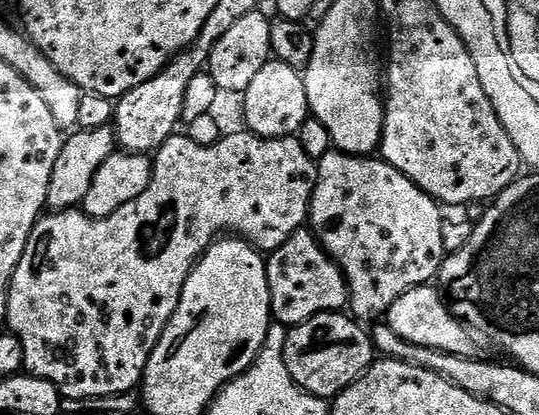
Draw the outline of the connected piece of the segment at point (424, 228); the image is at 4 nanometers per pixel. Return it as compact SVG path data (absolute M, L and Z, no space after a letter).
M333 148L328 151L326 156L318 159L316 187L312 193L312 207L308 209L310 229L319 238L320 245L332 257L336 267L341 270L345 280L348 282L348 306L350 307L351 317L364 324L369 324L368 322L372 321L372 323L375 323L387 315L388 309L392 307L394 300L398 300L398 296L402 296L419 286L429 285L439 275L440 266L444 263L446 257L446 249L444 250L444 222L440 219L439 209L441 210L441 207L436 199L431 198L422 188L418 188L402 172L398 172L398 168L394 168L390 163L381 160L379 157L343 154L340 150Z

